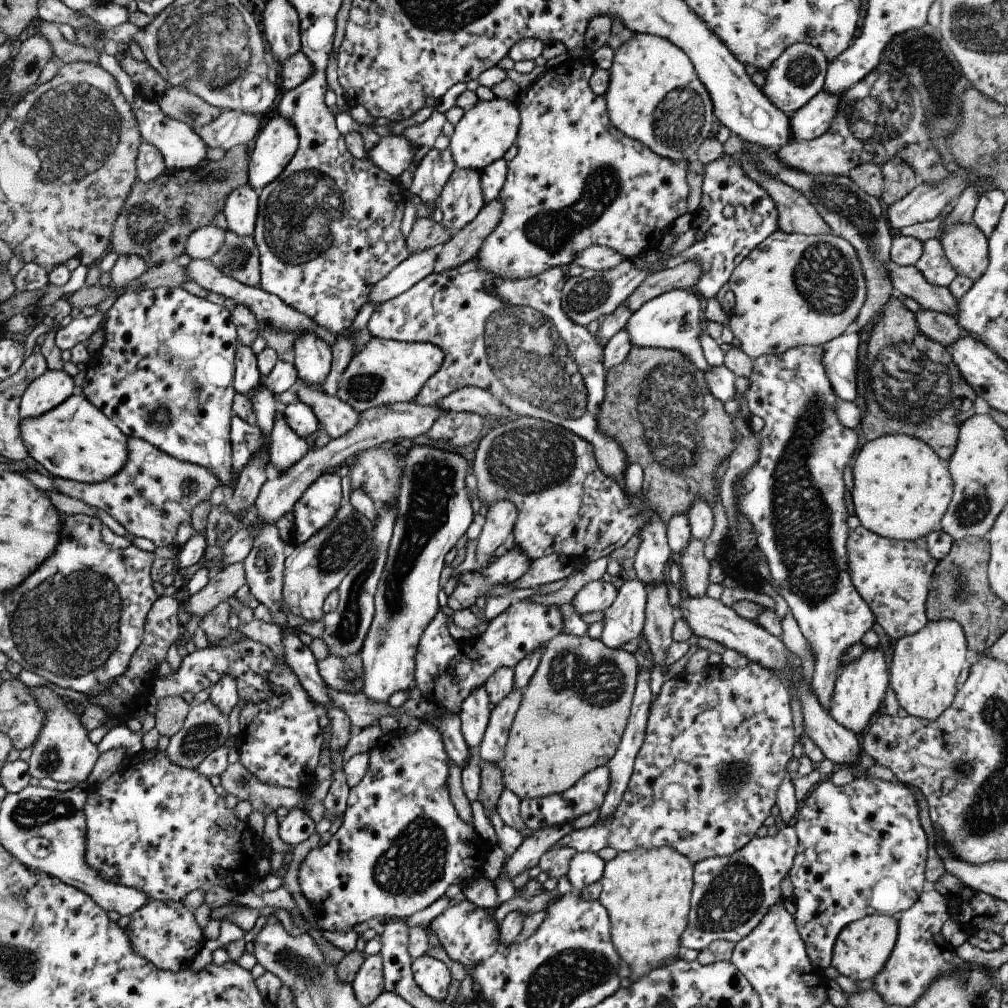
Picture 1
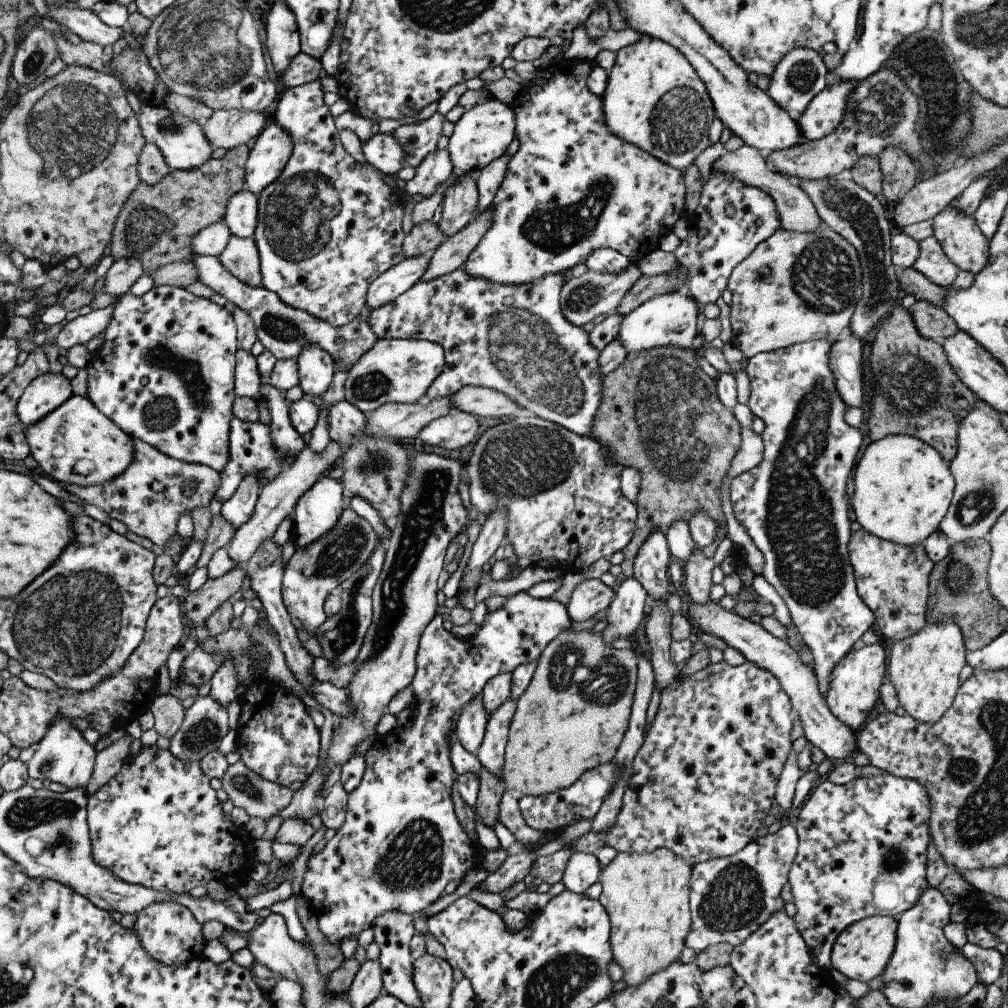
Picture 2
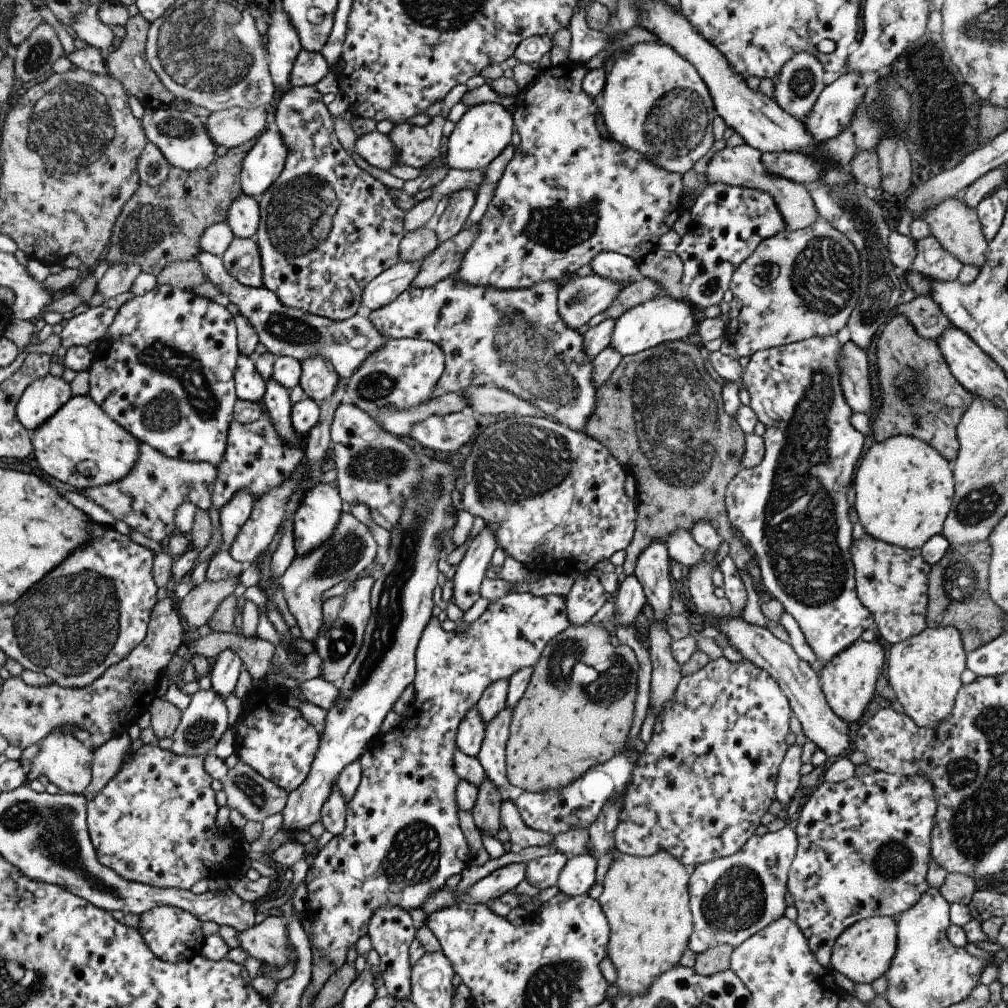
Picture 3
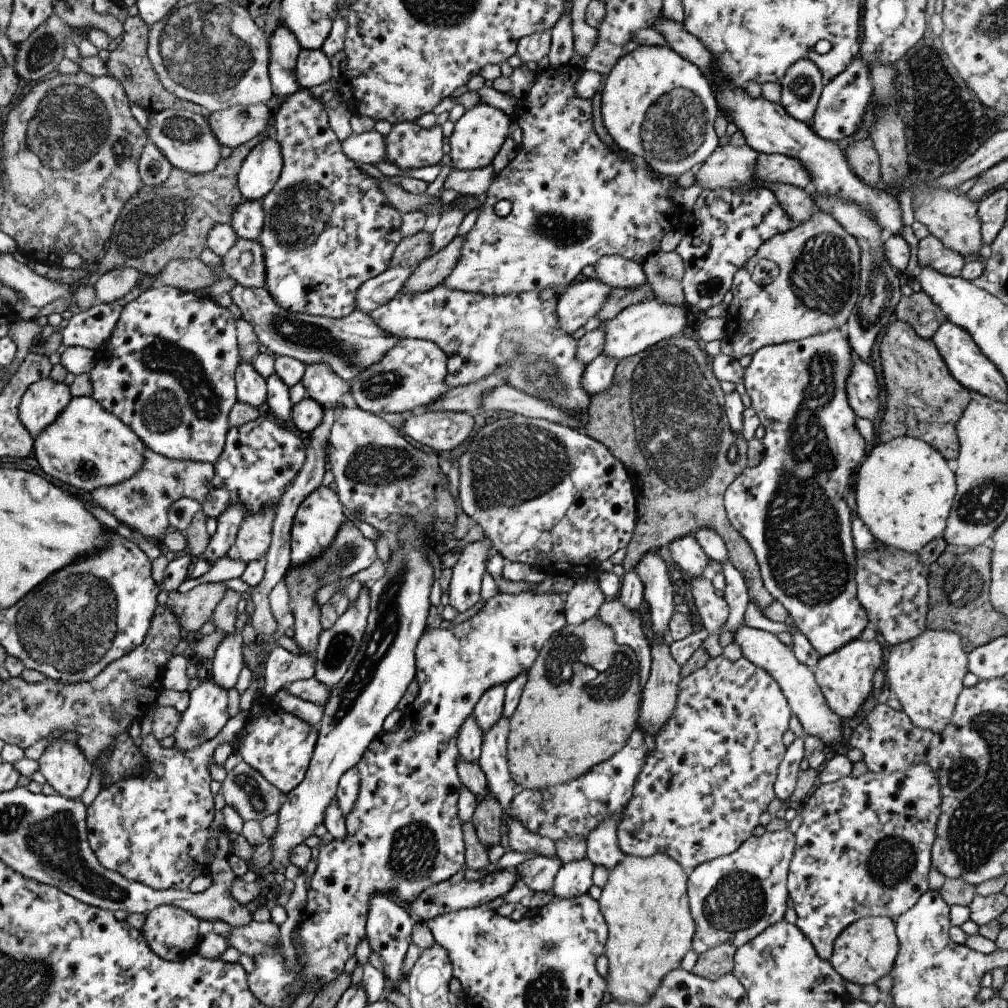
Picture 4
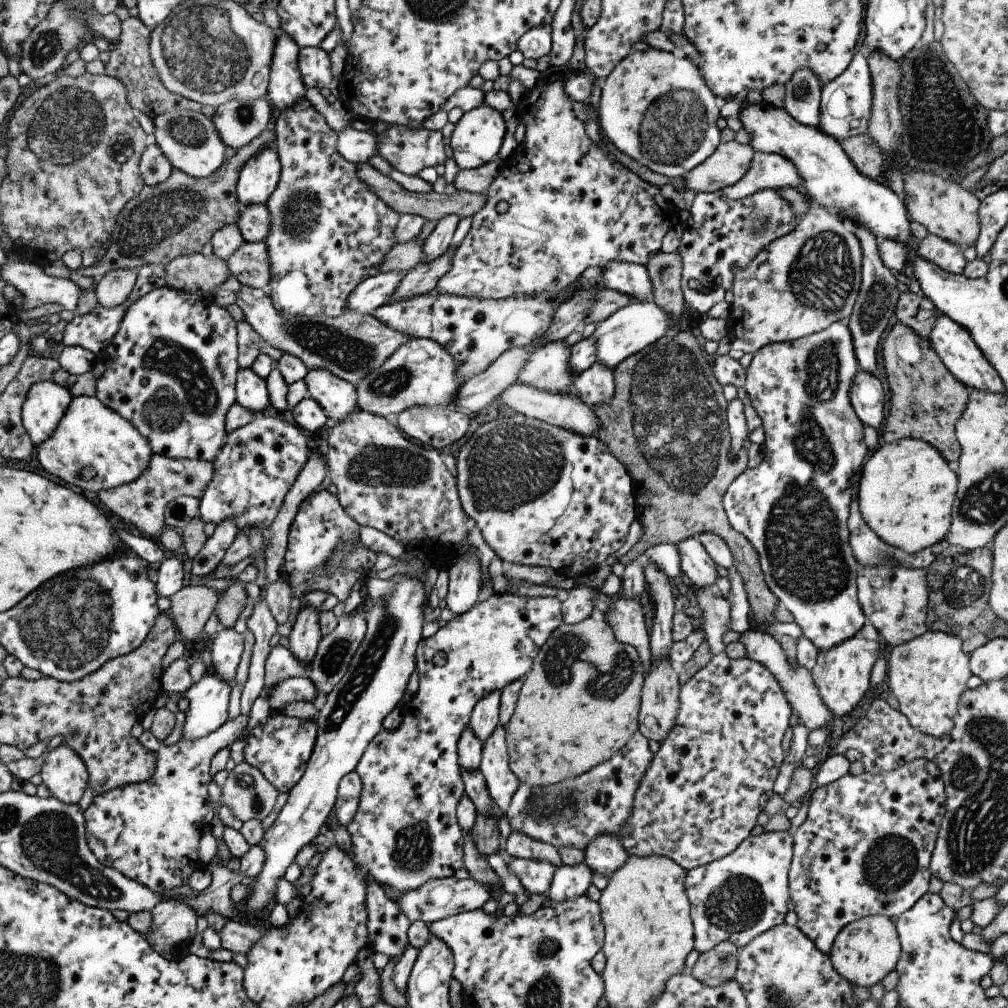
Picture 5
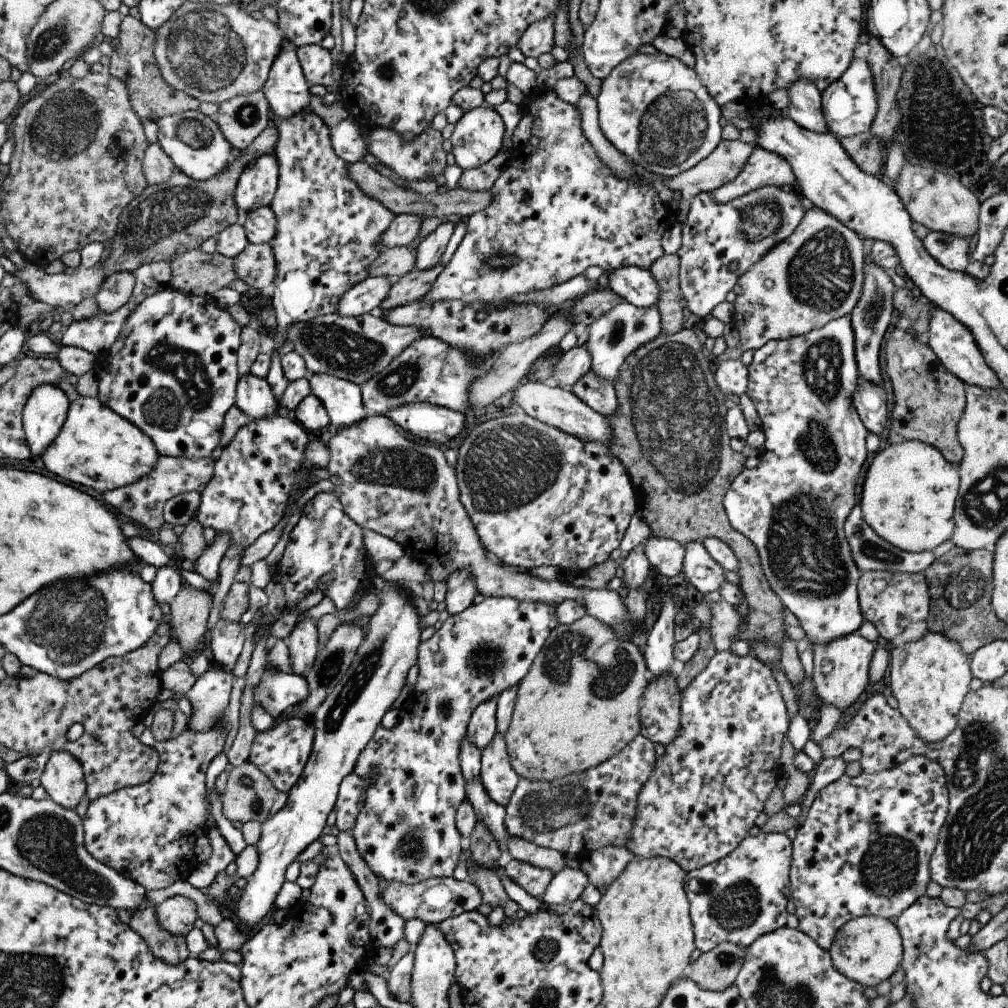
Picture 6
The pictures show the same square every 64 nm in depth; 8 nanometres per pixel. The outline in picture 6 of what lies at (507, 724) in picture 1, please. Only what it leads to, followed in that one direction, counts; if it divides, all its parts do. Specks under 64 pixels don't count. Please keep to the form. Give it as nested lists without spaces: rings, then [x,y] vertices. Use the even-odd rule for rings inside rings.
[[[494,734],[490,744],[481,748],[481,772],[479,776],[488,796],[500,806],[510,802],[519,781],[510,764],[505,735]]]

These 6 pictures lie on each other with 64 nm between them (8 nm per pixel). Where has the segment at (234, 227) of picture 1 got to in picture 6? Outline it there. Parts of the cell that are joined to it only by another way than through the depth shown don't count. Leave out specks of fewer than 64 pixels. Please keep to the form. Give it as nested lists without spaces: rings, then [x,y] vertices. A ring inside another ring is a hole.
[[[261,206],[247,212],[245,224],[242,225],[250,243],[269,244],[276,236],[278,220],[269,206]]]

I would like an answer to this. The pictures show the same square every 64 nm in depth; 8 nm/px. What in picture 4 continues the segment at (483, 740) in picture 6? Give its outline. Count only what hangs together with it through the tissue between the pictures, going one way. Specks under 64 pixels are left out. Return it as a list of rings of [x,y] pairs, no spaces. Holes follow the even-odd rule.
[[[498,684],[486,690],[471,712],[476,718],[476,724],[480,726],[484,734],[503,716],[505,690],[506,685],[504,684]]]

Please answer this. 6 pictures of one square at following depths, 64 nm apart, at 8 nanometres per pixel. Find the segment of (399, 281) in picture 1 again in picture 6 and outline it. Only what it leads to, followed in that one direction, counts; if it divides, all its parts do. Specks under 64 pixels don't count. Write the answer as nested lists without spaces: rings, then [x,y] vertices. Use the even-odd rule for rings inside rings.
[[[388,276],[366,278],[341,296],[337,313],[344,317],[377,313],[378,307],[384,297],[388,296],[392,285],[392,278]]]

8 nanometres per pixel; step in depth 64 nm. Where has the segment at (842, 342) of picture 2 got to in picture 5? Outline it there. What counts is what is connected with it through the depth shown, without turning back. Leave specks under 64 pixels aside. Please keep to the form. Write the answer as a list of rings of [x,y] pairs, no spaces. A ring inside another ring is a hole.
[[[858,368],[849,397],[855,413],[865,426],[878,429],[886,416],[886,398],[880,380],[874,374]]]

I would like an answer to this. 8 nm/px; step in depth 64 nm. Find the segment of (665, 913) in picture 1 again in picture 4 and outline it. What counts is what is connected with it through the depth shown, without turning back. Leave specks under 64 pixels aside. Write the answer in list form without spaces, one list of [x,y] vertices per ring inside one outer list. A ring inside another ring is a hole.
[[[656,853],[649,857],[625,855],[612,870],[597,900],[608,926],[608,938],[604,954],[608,958],[607,991],[620,1004],[646,1004],[654,996],[662,978],[680,969],[682,958],[692,949],[695,922],[689,907],[687,892],[688,873],[678,861],[666,853]]]

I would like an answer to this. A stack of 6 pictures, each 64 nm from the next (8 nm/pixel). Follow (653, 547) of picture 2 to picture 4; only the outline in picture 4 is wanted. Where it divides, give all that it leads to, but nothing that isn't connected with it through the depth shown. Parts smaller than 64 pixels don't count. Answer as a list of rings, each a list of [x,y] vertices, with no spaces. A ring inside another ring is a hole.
[[[656,548],[646,552],[635,566],[634,572],[642,580],[645,599],[649,604],[652,620],[652,630],[655,636],[664,636],[669,640],[668,624],[674,616],[674,582],[671,580],[670,570],[666,566],[664,556],[656,554]]]

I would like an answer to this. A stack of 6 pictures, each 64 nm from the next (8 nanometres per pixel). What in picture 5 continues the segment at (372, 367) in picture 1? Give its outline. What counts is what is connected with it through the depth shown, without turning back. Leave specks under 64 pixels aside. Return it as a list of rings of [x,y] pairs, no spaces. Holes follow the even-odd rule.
[[[409,337],[394,354],[390,355],[390,358],[380,368],[376,368],[374,372],[368,372],[355,385],[356,404],[363,411],[368,411],[381,417],[404,412],[407,408],[412,408],[416,405],[450,407],[454,404],[461,386],[461,382],[458,382],[458,377],[456,376],[456,368],[458,368],[458,364],[454,362],[454,356],[450,356],[450,352],[446,348],[442,348],[441,344],[436,344],[434,340],[427,338]]]

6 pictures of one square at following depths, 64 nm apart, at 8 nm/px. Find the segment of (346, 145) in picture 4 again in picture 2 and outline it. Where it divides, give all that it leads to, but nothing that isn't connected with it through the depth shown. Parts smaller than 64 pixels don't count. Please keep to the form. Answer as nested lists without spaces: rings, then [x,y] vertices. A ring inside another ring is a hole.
[[[392,134],[372,135],[368,142],[362,143],[366,163],[384,175],[395,176],[406,166],[406,152],[402,144]]]

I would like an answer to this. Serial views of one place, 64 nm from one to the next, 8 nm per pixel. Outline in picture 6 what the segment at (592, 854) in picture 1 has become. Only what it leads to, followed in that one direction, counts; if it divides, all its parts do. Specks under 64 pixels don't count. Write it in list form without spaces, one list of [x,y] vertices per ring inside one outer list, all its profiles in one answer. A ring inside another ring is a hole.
[[[564,867],[554,873],[546,892],[542,896],[543,904],[564,904],[580,899],[586,886],[590,884],[588,874],[582,868]]]

